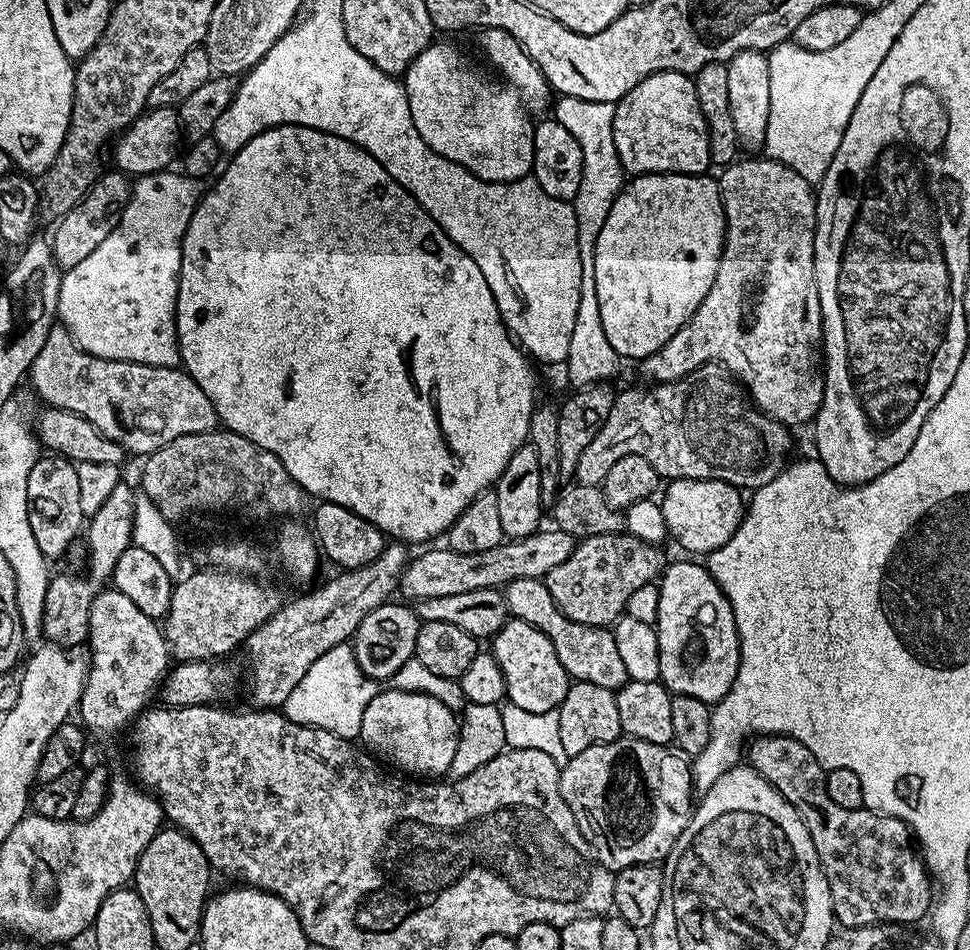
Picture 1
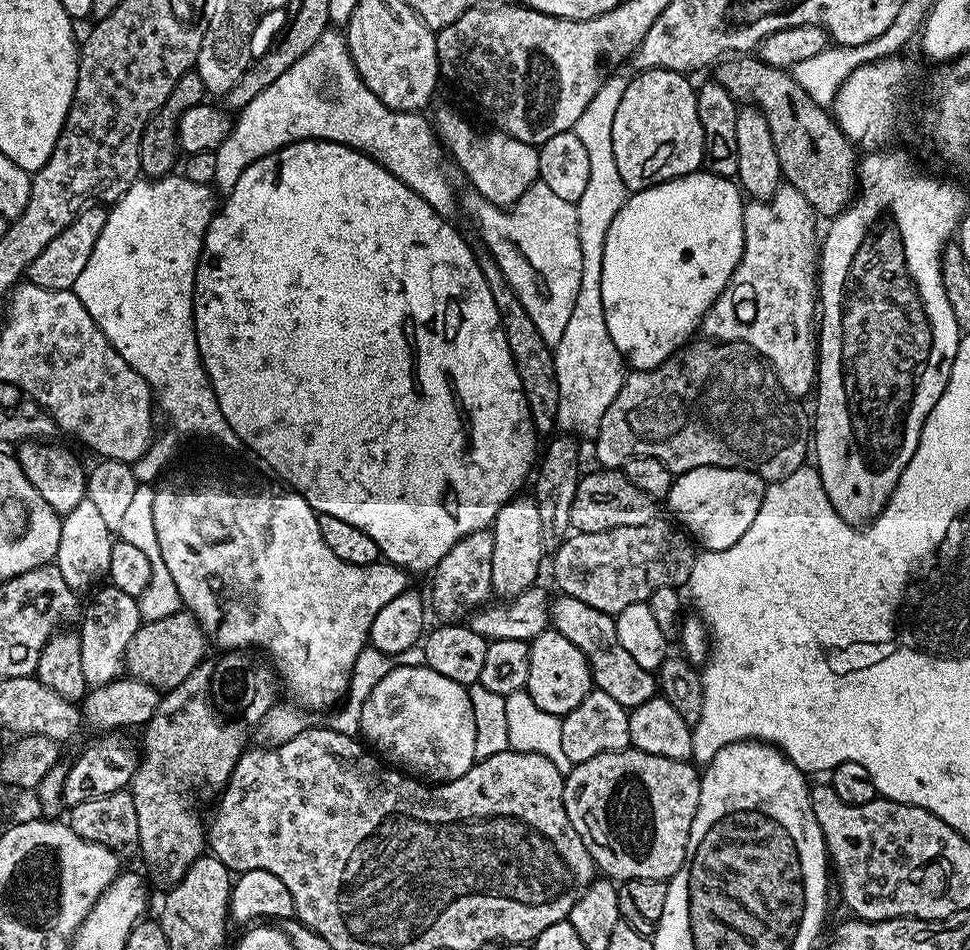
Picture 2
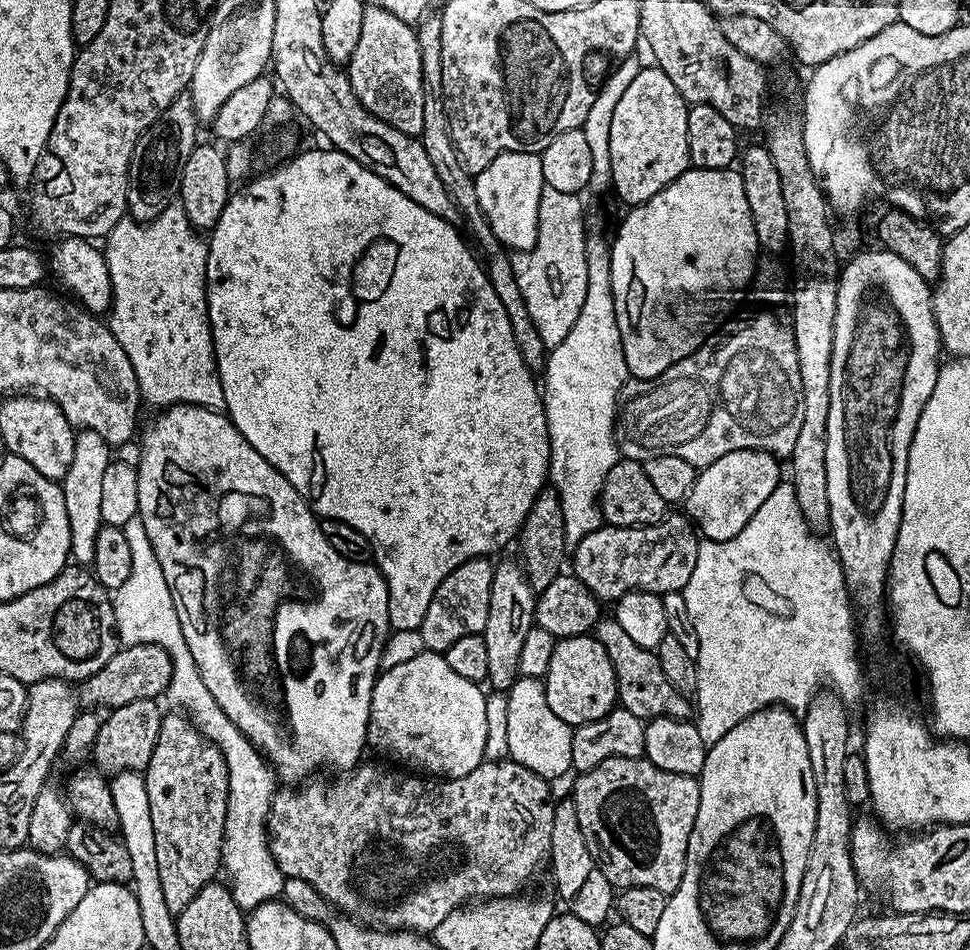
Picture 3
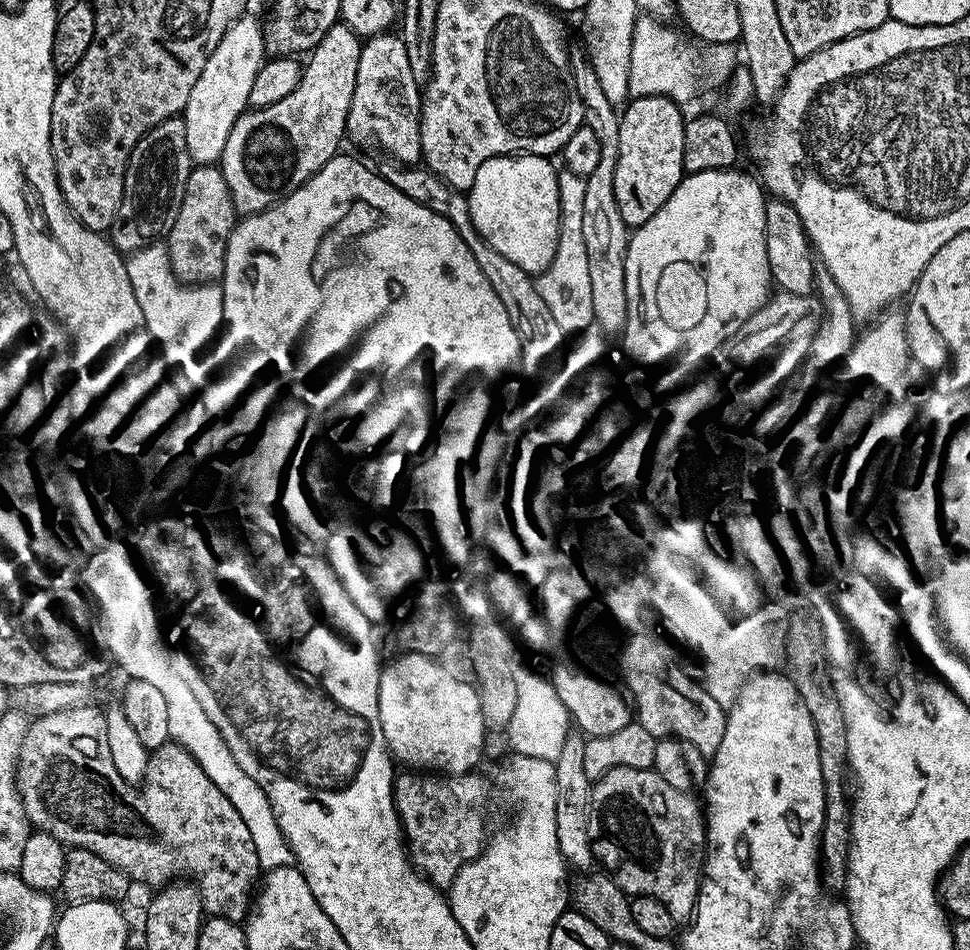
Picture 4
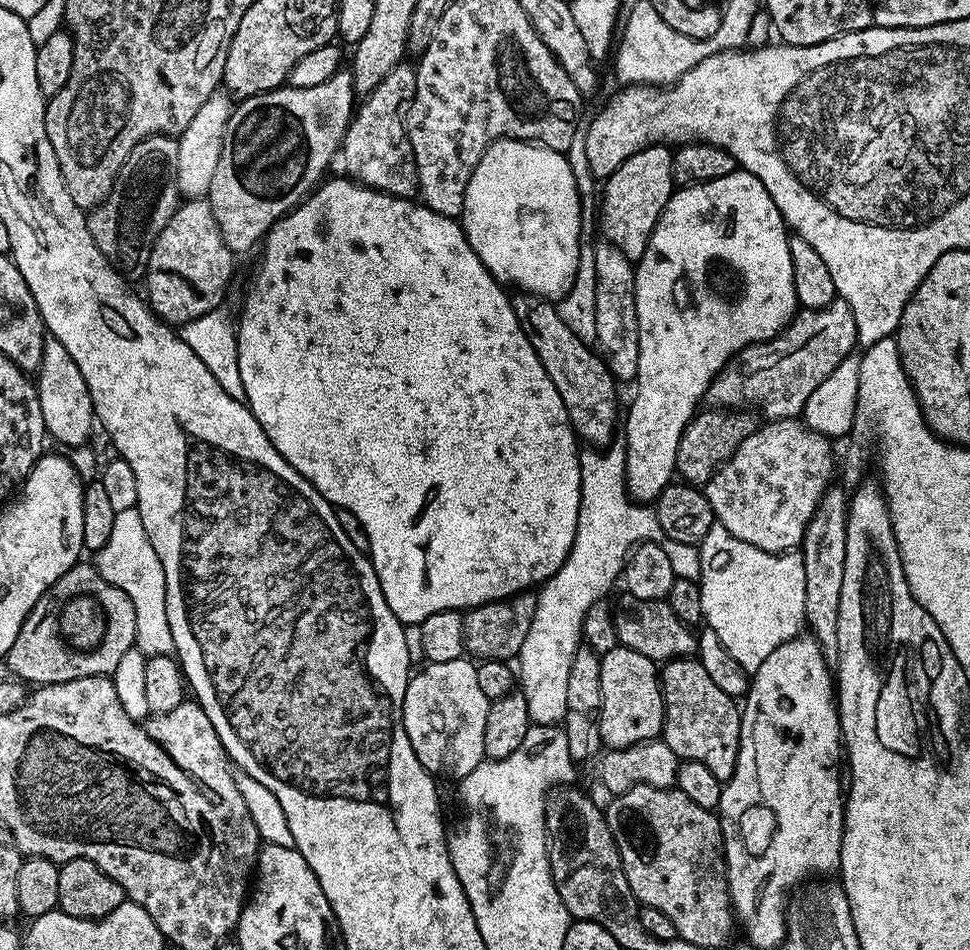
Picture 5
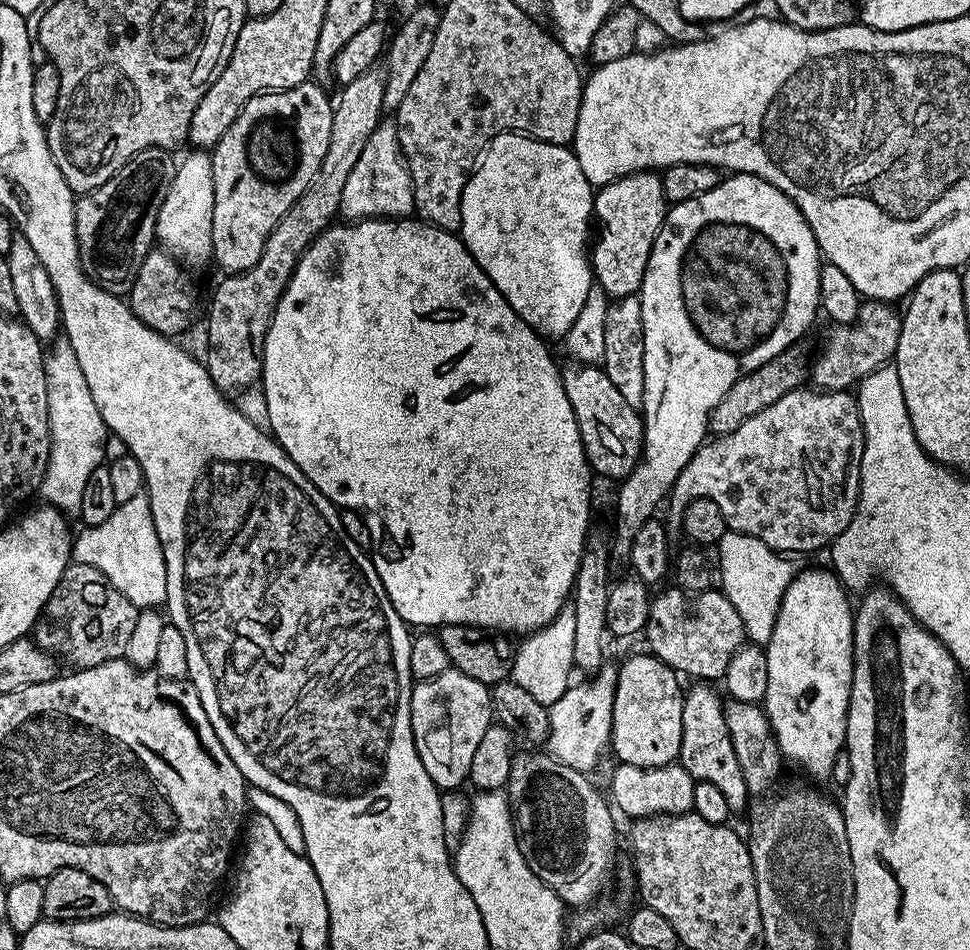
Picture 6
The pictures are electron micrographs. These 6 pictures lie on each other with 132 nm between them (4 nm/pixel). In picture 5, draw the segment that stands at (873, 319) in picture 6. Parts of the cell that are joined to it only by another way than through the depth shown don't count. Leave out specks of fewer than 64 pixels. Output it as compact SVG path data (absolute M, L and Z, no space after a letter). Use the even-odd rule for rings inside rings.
M839 298L831 300L824 308L805 308L797 311L796 316L772 340L764 344L748 344L737 354L731 356L726 366L710 382L706 400L716 410L759 410L764 411L763 419L795 420L803 413L806 398L818 390L818 385L834 368L848 356L853 355L857 347L856 323L850 306Z

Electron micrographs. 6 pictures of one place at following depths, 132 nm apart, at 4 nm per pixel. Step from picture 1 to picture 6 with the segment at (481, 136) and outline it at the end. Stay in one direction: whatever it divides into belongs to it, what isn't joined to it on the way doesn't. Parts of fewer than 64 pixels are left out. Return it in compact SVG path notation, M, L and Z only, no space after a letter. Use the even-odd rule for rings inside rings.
M500 132L490 141L487 148L482 153L482 159L477 163L474 171L469 175L462 202L462 222L458 233L464 245L470 250L470 254L482 266L482 270L494 282L494 286L511 306L532 327L539 332L541 337L556 336L563 338L566 330L570 330L570 325L574 323L574 318L578 318L582 306L586 302L586 294L594 287L594 273L590 263L590 252L584 243L588 240L588 223L594 220L594 185L588 181L586 174L582 174L582 166L578 166L578 158L571 147L562 144L551 144L549 140L537 140L535 136L514 132Z

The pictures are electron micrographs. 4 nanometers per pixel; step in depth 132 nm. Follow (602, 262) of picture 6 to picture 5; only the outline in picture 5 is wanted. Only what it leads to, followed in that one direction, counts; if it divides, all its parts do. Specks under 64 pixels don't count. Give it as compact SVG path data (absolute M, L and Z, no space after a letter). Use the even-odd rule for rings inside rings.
M651 144L649 148L638 150L614 174L606 177L602 184L602 232L603 235L626 258L639 261L648 249L654 226L662 214L668 199L672 197L672 153L666 144Z

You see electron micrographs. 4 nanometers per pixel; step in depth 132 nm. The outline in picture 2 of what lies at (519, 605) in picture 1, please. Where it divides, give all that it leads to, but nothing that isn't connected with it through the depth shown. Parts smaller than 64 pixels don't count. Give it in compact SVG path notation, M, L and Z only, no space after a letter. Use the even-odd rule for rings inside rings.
M556 594L550 600L550 624L555 632L562 634L562 638L570 638L582 654L586 654L588 665L592 671L593 685L599 691L610 694L614 702L618 702L626 709L642 706L658 692L658 676L656 672L642 670L634 657L618 642L616 617L606 614L602 610L594 610L594 606L586 606L586 602L578 602L578 598L570 598L563 594Z

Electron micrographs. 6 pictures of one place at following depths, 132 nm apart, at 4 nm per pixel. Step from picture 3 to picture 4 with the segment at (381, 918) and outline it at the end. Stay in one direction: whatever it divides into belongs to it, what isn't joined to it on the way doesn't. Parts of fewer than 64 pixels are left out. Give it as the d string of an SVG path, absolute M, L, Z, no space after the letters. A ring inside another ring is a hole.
M405 771L405 776L397 775L394 780L396 813L400 815L400 823L407 843L410 845L410 859L417 872L444 890L462 870L464 864L470 863L480 856L486 843L484 823L488 820L488 784L477 774L417 774Z

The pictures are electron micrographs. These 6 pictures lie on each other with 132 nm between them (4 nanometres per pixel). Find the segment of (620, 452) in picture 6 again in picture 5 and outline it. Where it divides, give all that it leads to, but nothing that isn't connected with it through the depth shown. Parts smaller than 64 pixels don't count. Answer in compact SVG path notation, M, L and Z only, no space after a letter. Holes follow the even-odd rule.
M527 294L513 295L511 301L514 314L518 318L518 326L522 326L526 338L530 338L530 346L534 346L534 354L538 354L538 362L542 362L546 374L550 374L550 382L554 382L554 390L558 390L562 406L566 406L566 414L577 437L588 446L611 445L612 435L615 432L617 435L618 432L618 384L608 367L589 345L582 343L566 327L566 322L562 322L553 301L545 300L543 296Z

